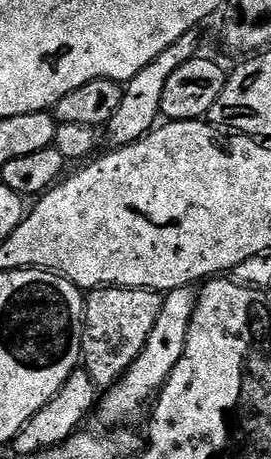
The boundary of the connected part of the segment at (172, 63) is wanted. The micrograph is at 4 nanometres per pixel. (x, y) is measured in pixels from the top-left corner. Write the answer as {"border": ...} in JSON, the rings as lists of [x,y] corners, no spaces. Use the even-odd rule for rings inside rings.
{"border":[[[194,32],[181,35],[181,39],[165,47],[165,51],[161,51],[161,55],[157,55],[157,59],[149,63],[149,67],[141,67],[141,71],[137,71],[137,75],[133,75],[133,79],[126,82],[121,107],[117,107],[117,115],[113,115],[111,122],[105,126],[105,141],[106,144],[108,141],[111,149],[120,149],[137,143],[160,124],[161,95],[165,91],[165,83],[169,83],[169,75],[173,75],[177,67],[193,60],[197,55],[195,36]]]}

